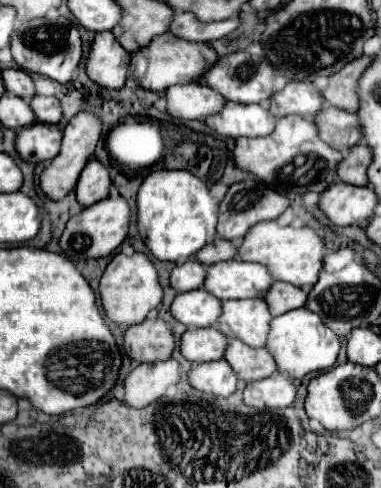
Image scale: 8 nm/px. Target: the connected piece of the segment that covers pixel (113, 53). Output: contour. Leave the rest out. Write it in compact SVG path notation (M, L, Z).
M98 32L92 46L90 46L90 52L86 56L86 74L92 82L96 82L102 88L120 90L128 78L128 62L130 62L130 54L118 44L114 34L112 32Z

